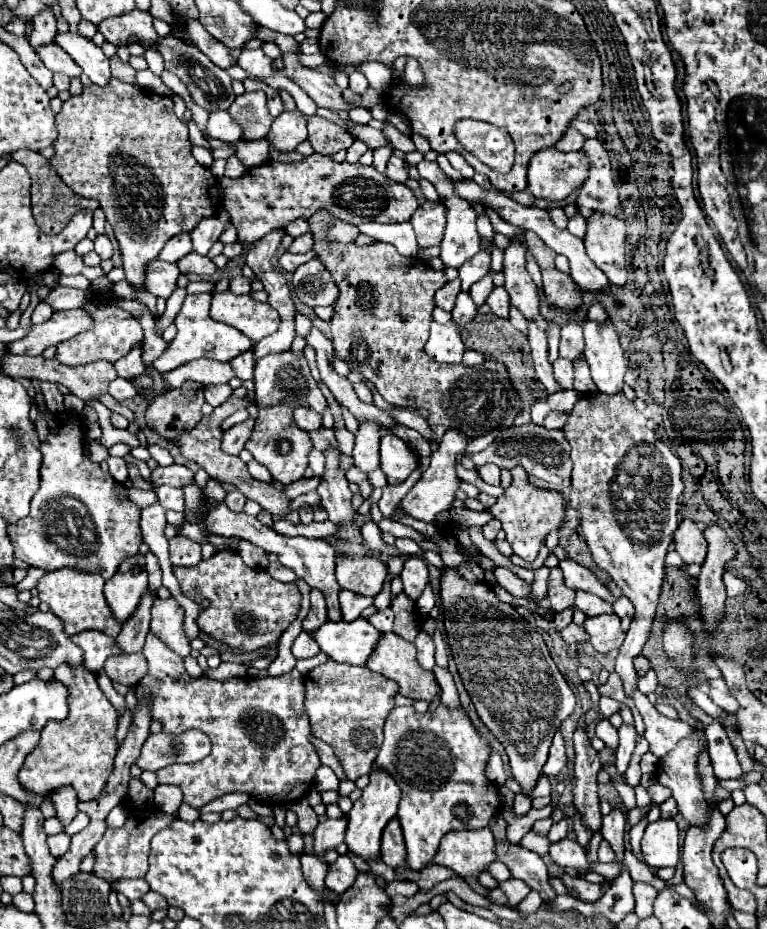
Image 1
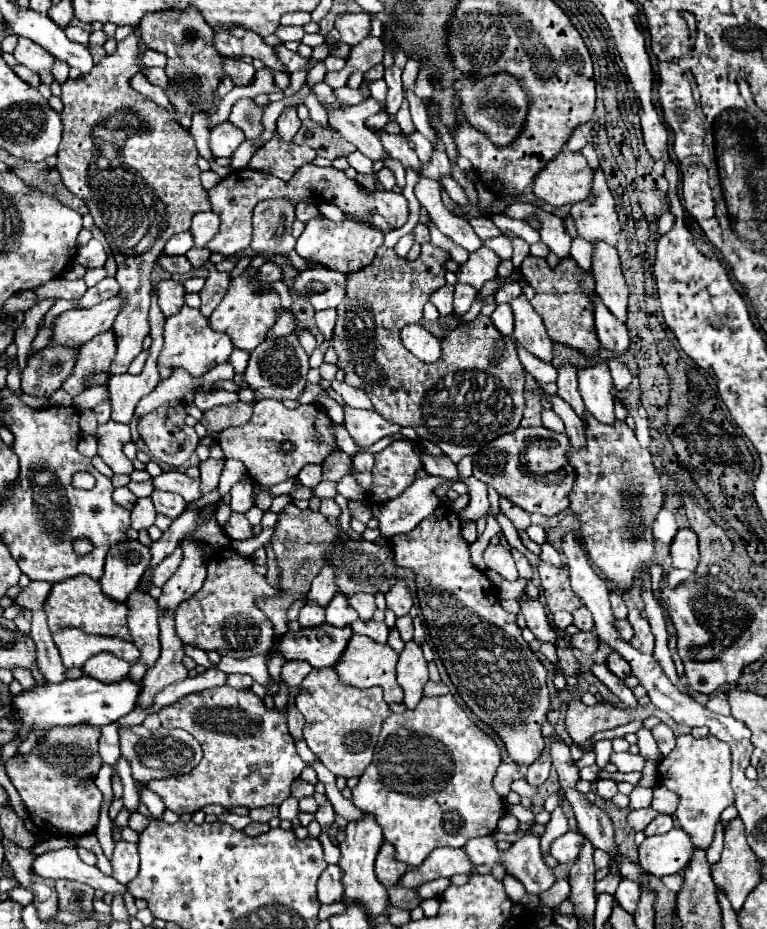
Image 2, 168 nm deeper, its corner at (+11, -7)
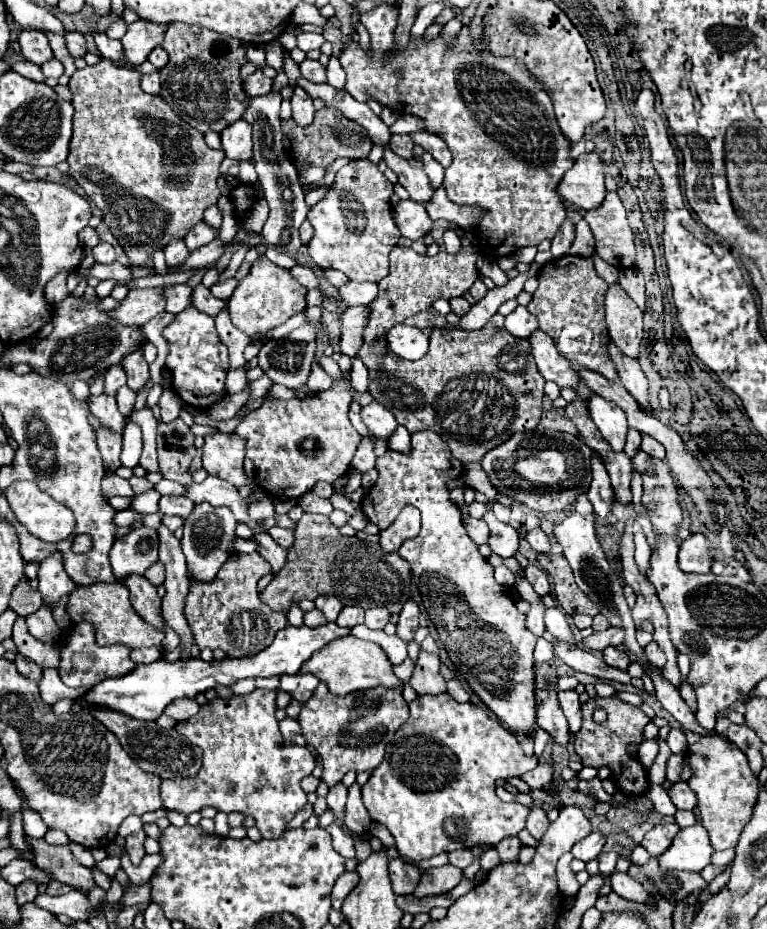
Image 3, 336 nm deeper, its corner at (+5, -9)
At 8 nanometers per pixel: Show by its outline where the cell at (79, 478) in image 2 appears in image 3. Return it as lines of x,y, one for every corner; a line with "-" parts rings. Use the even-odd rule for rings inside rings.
105,475
102,479
101,486
103,495
105,495
107,499
111,499
111,497
115,497
115,495
121,495
121,497
133,497
133,495
135,495
135,493
131,491
129,481
125,481
125,479
117,477
117,475

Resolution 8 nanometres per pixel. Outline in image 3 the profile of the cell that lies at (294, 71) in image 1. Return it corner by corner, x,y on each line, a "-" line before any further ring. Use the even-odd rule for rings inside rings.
385,147
383,159
387,161
387,167
399,175
399,183
409,191
409,195
415,203
427,205
431,201
435,189
431,187
429,177
425,175
425,171
421,167
411,167
403,157
395,155
389,147

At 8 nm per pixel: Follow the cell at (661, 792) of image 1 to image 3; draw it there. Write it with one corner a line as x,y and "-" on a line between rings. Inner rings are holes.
675,783
669,791
669,797
677,805
677,809
695,809
695,805
697,805
697,797
687,787
687,783

